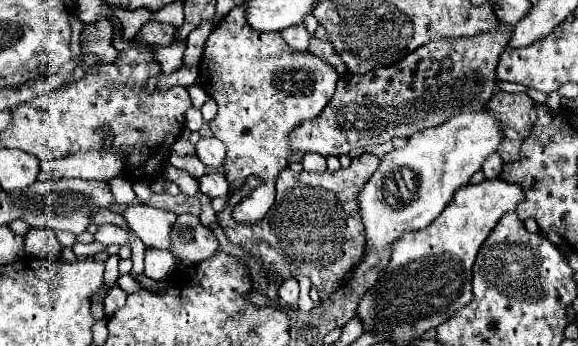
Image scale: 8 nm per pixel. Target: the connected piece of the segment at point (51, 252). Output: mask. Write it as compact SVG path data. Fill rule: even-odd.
M32 227L26 235L26 253L32 257L42 257L42 259L50 259L56 261L60 257L62 245L56 239L54 231L50 229L40 229L40 227Z

